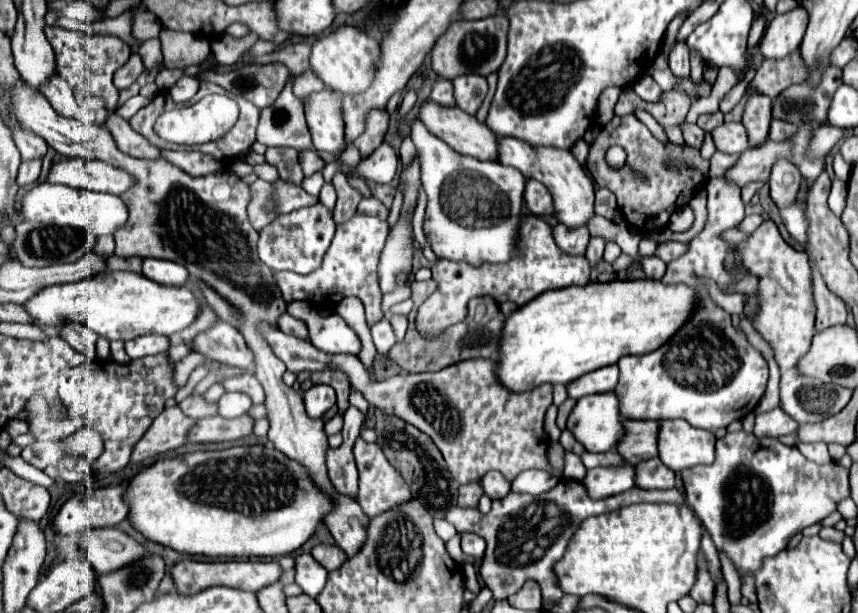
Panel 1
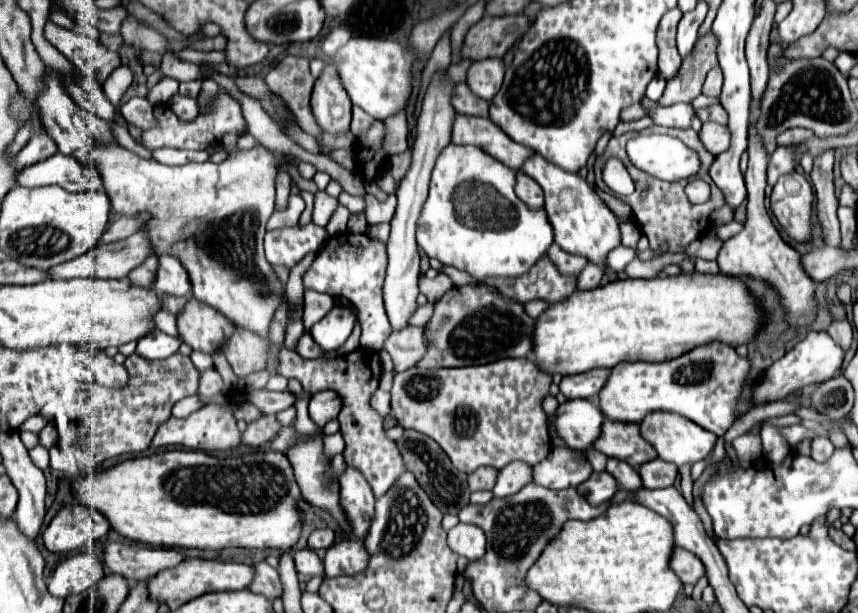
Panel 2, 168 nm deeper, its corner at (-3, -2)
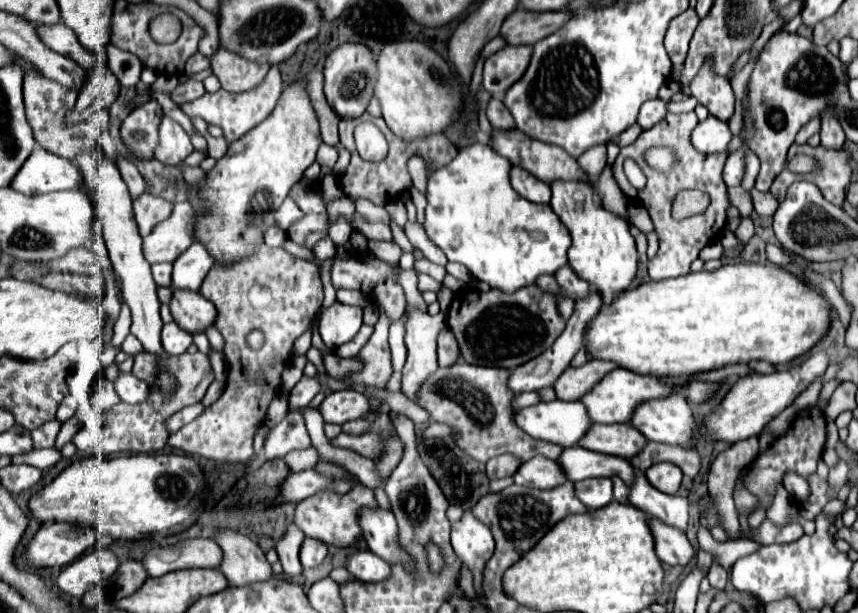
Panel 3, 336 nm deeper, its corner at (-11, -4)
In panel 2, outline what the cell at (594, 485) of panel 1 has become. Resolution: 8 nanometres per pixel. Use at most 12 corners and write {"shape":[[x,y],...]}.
{"shape":[[592,473],[578,485],[580,495],[600,505],[618,491],[616,479]]}

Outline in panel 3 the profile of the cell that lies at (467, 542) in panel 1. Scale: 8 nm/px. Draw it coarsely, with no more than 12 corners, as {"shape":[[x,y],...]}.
{"shape":[[472,511],[452,525],[452,549],[472,577],[494,553],[490,529]]}

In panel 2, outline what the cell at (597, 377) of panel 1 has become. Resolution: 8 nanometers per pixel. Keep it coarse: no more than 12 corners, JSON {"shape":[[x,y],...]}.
{"shape":[[610,369],[564,377],[560,391],[568,399],[596,397]]}

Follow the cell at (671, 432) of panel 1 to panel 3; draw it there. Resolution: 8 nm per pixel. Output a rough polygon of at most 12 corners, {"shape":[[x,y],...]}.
{"shape":[[684,397],[648,401],[630,421],[648,441],[688,447],[698,423]]}

